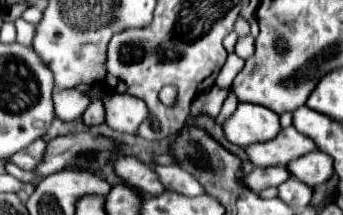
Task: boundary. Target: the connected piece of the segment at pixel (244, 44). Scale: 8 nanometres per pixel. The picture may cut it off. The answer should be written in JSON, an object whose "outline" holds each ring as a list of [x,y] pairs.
{"outline":[[[251,35],[239,39],[237,45],[235,45],[235,53],[237,53],[241,59],[249,59],[249,57],[253,55],[253,51],[255,51],[255,39],[253,39]]]}

